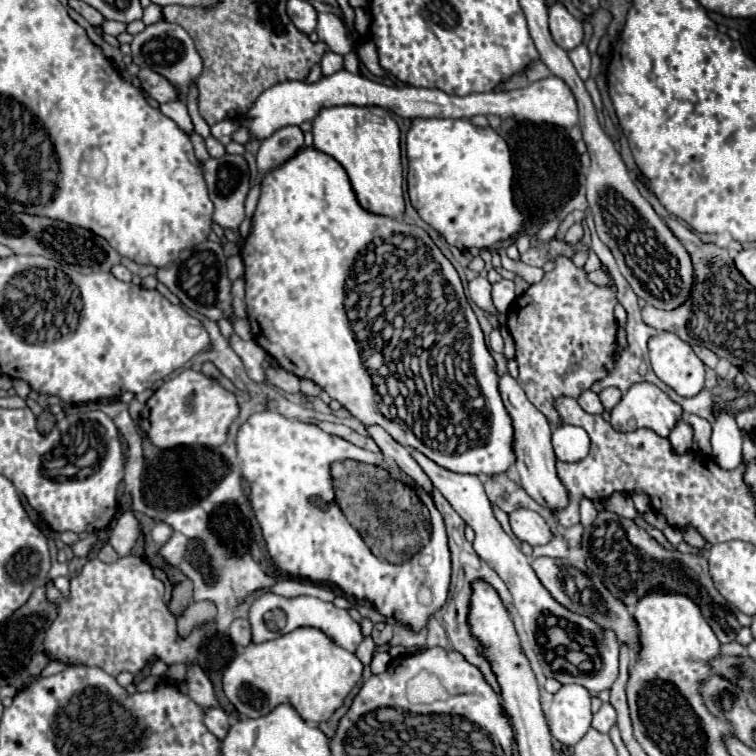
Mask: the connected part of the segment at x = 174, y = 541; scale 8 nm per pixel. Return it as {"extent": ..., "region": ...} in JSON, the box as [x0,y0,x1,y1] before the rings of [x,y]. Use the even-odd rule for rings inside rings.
{"extent":[161,533,185,567],"region":[[[173,533],[173,537],[161,547],[161,555],[163,559],[173,565],[173,567],[179,567],[179,561],[181,561],[181,555],[185,551],[185,537],[181,533]]]}

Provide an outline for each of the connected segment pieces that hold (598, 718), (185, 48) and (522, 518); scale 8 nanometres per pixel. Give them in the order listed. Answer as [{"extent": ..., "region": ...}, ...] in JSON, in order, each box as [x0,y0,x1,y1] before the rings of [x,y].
[{"extent":[591,703,617,733],"region":[[[603,703],[603,707],[593,715],[591,727],[595,727],[601,733],[609,733],[613,725],[617,725],[617,711],[613,709],[611,703]]]},{"extent":[131,21,203,101],"region":[[[157,21],[153,25],[147,25],[141,33],[137,33],[135,39],[131,41],[131,57],[133,57],[135,65],[141,67],[141,63],[145,63],[155,73],[163,75],[177,89],[177,95],[181,101],[187,99],[191,85],[197,83],[197,79],[203,71],[201,57],[197,55],[189,33],[181,25],[167,23],[167,21]]]},{"extent":[509,507,551,545],"region":[[[519,507],[509,513],[509,523],[519,541],[527,541],[529,545],[543,545],[547,543],[551,535],[549,523],[535,511]]]}]

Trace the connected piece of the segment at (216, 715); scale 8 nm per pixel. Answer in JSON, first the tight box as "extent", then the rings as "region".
{"extent":[203,707,229,739],"region":[[[207,707],[207,709],[203,709],[203,713],[205,713],[207,729],[217,739],[223,739],[227,735],[227,731],[229,731],[229,717],[227,717],[227,713],[221,707]]]}

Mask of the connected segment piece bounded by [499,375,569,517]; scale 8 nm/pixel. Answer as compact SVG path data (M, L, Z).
M503 375L499 379L499 391L515 427L517 463L509 470L508 477L527 491L531 499L535 499L543 509L547 509L551 517L555 517L557 511L569 505L569 491L557 475L557 457L551 447L551 427L545 415L527 399L525 391L519 387L519 383L513 377Z

